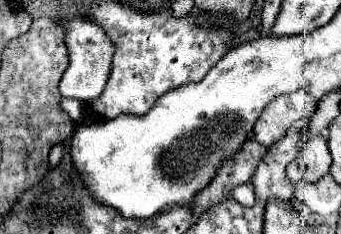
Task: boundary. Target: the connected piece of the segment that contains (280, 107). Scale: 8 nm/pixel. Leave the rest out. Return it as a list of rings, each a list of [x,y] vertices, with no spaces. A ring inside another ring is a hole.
[[[295,91],[273,99],[255,123],[255,139],[263,147],[271,147],[301,119],[311,117],[311,113],[315,113],[315,105],[317,99],[305,91]]]

